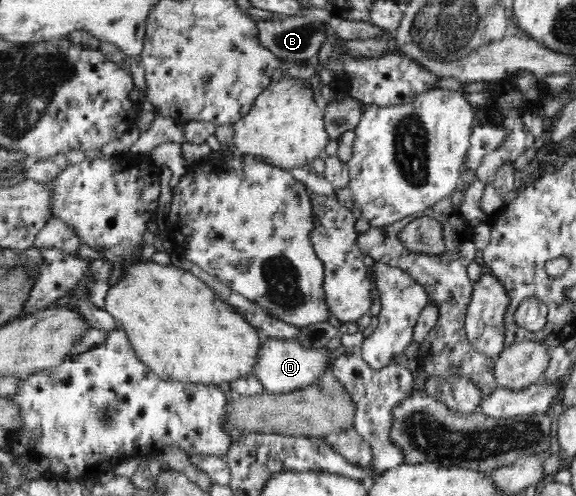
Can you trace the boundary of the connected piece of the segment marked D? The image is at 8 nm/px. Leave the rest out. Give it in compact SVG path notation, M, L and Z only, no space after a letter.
M266 338L258 348L258 354L252 366L252 376L262 384L264 393L284 394L302 390L323 376L330 368L334 355L326 348L316 350L304 348L300 343L296 343L296 339Z

